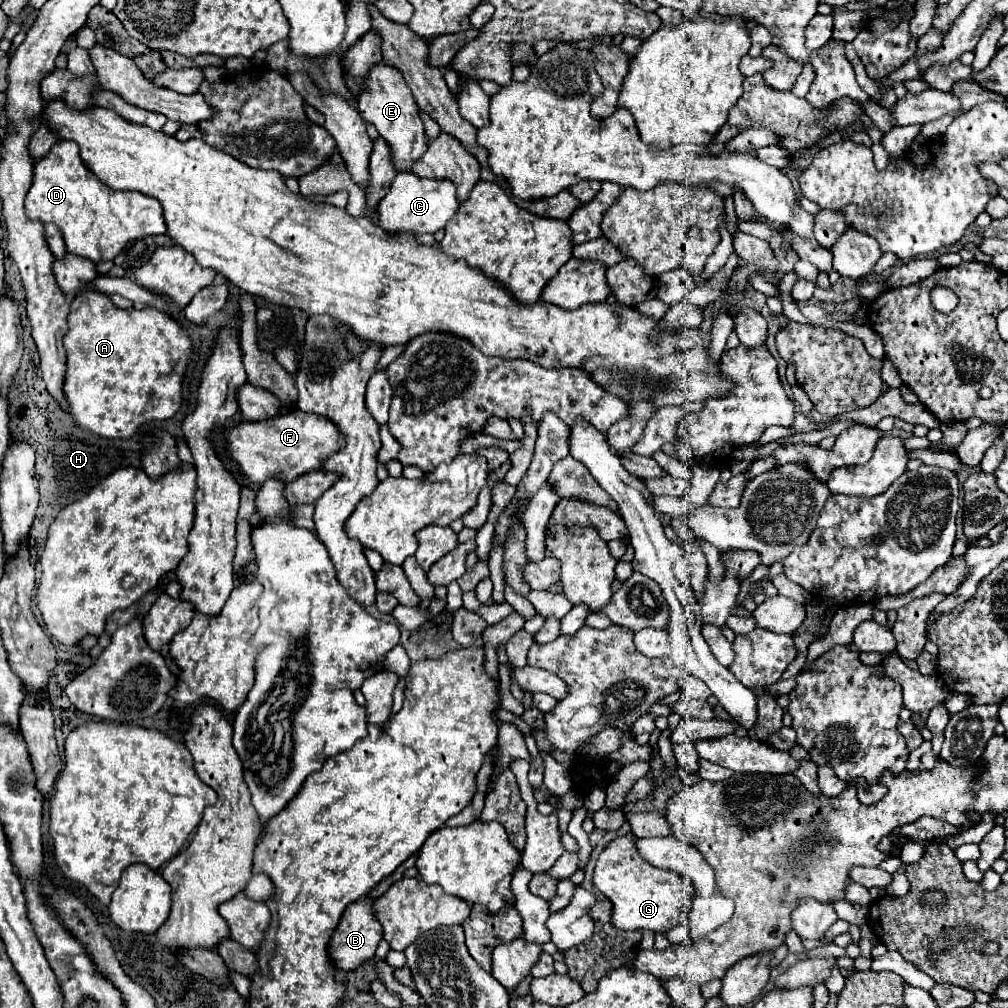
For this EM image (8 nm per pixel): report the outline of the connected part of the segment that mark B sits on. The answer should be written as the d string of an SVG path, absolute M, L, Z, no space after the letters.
M362 898L362 900L356 900L352 902L344 914L342 914L342 922L336 926L330 942L328 942L328 948L330 948L330 960L334 962L334 968L336 970L344 970L344 972L350 972L350 970L356 970L360 964L364 964L366 960L374 958L374 952L376 952L376 946L378 942L382 940L382 926L378 924L378 920L374 918L372 912L372 902L374 900L368 900L368 898Z

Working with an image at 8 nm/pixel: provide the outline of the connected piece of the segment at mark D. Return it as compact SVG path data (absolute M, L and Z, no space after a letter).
M58 140L50 152L36 162L34 184L26 194L26 216L44 224L54 222L62 230L70 254L84 256L92 262L114 260L130 240L140 236L166 234L162 206L158 206L154 198L138 192L112 190L94 178L80 158L78 144L70 140Z

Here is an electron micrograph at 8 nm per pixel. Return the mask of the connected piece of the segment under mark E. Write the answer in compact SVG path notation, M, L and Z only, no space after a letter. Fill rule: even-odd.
M376 64L370 72L366 82L366 90L358 96L356 108L360 110L362 118L368 124L374 124L380 138L384 138L386 144L390 144L390 158L394 158L394 170L396 172L410 172L414 162L426 152L428 138L424 134L424 124L418 116L418 106L414 102L414 96L410 94L410 88L406 86L402 74L386 64Z

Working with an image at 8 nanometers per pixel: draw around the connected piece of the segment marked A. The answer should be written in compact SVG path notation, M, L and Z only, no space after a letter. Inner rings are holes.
M82 290L70 306L64 348L68 354L64 392L70 404L70 414L82 430L104 438L132 438L140 426L168 420L180 410L182 380L192 360L192 342L186 330L168 314L150 306L122 310L114 306L106 294Z

